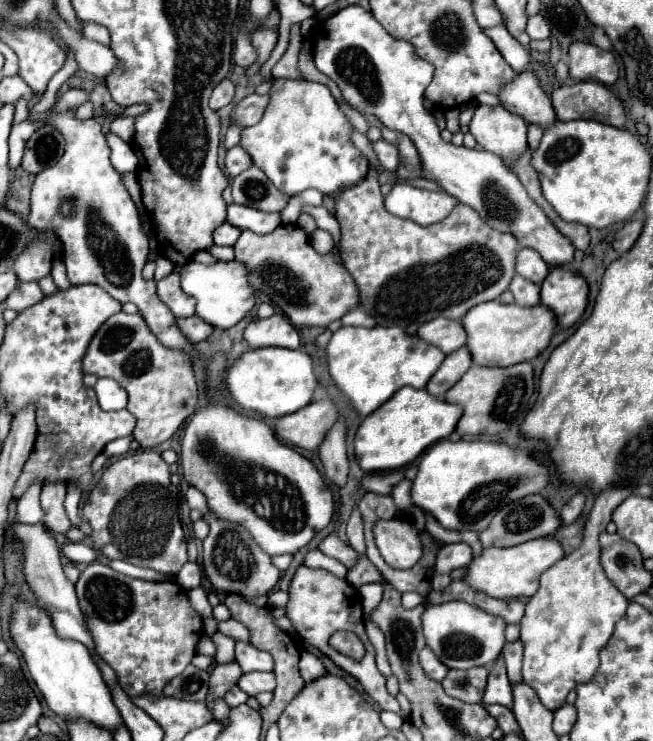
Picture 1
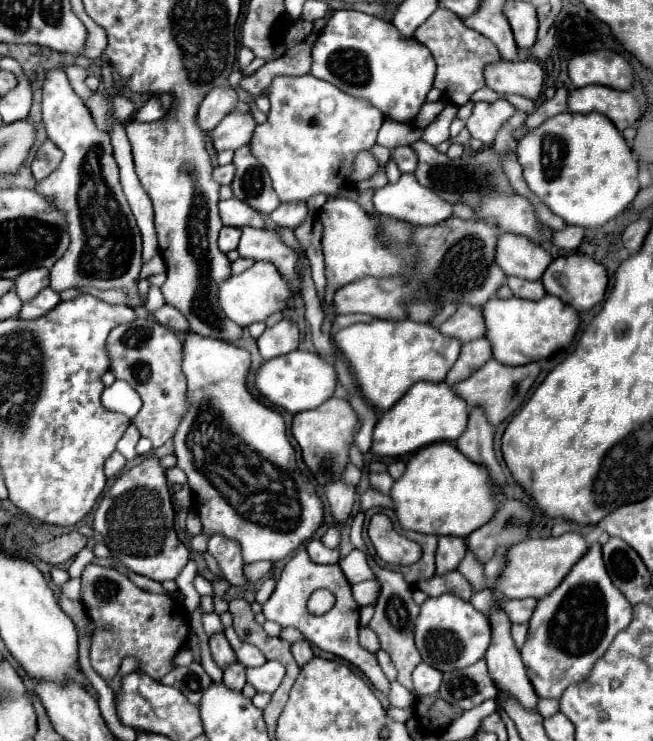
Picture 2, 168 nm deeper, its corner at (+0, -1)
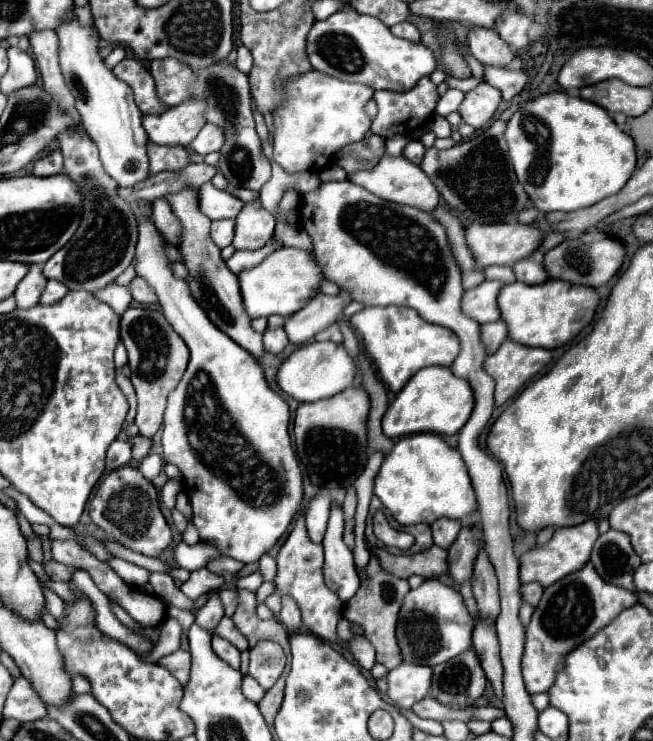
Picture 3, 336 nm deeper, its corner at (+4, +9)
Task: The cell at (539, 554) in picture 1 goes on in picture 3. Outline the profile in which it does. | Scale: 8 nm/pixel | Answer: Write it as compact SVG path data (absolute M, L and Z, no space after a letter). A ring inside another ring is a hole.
M586 521L582 525L576 525L576 527L556 529L552 539L544 547L532 549L530 553L520 557L520 579L524 583L538 581L542 587L548 587L560 579L564 579L568 573L580 571L588 563L590 553L592 553L592 545L596 543L598 535L600 533L598 533L596 521Z

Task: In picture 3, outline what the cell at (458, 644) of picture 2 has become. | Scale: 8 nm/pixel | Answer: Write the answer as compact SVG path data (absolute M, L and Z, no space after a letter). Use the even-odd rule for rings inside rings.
M426 579L418 589L410 589L398 613L396 639L402 661L430 667L440 665L472 645L472 629L474 619L470 617L462 595L436 579Z

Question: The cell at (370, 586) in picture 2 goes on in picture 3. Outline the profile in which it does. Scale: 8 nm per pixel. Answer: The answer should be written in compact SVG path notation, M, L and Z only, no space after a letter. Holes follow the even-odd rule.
M338 505L332 507L332 515L328 521L328 531L324 535L324 581L328 589L332 589L342 603L346 603L360 587L360 579L356 573L356 565L352 559L352 551L342 541L344 531L344 513Z

